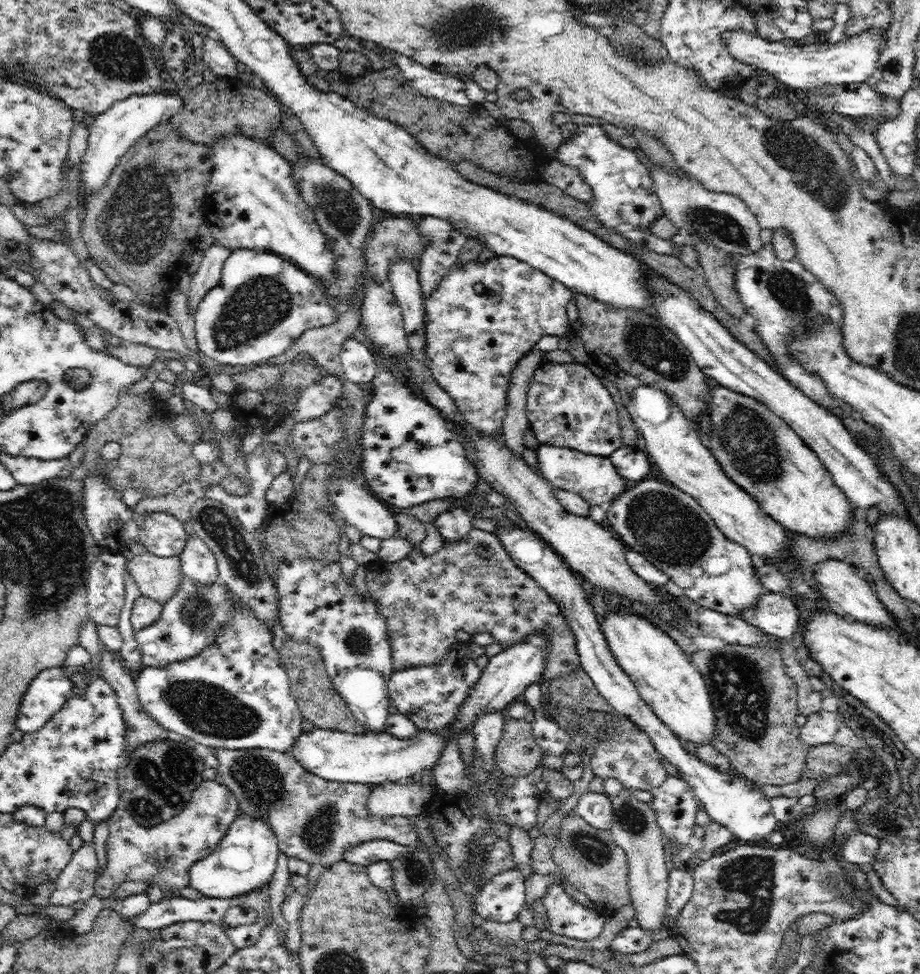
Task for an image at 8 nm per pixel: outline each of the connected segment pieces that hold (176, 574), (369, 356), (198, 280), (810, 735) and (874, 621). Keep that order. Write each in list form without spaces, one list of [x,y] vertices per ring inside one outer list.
[[[147,550],[144,554],[134,554],[126,563],[127,570],[130,572],[131,577],[134,578],[140,593],[162,604],[176,594],[176,590],[178,590],[178,586],[182,582],[183,572],[181,571],[180,557],[159,557]]]
[[[352,336],[343,342],[340,354],[344,378],[352,384],[372,382],[374,375],[380,372],[370,348]]]
[[[214,242],[203,252],[203,258],[197,269],[197,276],[191,277],[191,286],[188,295],[188,307],[193,316],[196,314],[198,304],[214,286],[218,285],[221,270],[225,260],[230,256],[231,250]]]
[[[820,709],[807,716],[806,723],[801,726],[800,740],[808,747],[832,743],[840,722],[841,714],[838,710],[832,712]]]
[[[826,560],[816,571],[812,570],[812,578],[815,586],[818,587],[819,594],[829,603],[829,607],[833,607],[841,614],[845,614],[848,622],[858,620],[876,628],[898,629],[896,623],[894,623],[894,617],[878,598],[874,586],[868,583],[862,573],[847,561]]]

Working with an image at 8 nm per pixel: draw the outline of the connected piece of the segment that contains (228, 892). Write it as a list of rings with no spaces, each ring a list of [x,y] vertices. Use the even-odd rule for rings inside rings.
[[[244,813],[230,824],[229,832],[222,838],[214,853],[197,860],[188,870],[189,886],[210,898],[234,898],[262,888],[270,882],[280,854],[278,840],[272,829],[262,820]]]

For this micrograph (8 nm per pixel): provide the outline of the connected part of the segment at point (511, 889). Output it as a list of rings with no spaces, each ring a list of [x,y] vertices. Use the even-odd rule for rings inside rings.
[[[516,868],[496,874],[480,889],[474,912],[486,921],[505,923],[518,919],[525,906],[525,879]]]

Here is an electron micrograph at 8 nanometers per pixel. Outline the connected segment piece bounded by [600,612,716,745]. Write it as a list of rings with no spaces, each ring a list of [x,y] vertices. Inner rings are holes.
[[[606,612],[604,622],[600,622],[600,629],[616,661],[636,685],[641,699],[651,706],[658,718],[684,742],[689,740],[695,742],[696,745],[711,743],[712,738],[716,736],[716,715],[714,715],[712,701],[703,676],[692,664],[690,655],[684,653],[676,641],[668,633],[662,631],[658,625],[634,612]]]

